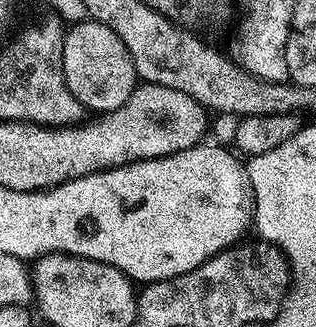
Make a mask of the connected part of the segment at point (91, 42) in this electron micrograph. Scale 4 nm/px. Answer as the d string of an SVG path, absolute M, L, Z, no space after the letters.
M89 20L72 24L63 34L63 81L84 110L95 109L91 111L99 115L121 107L137 84L125 43L109 27Z

